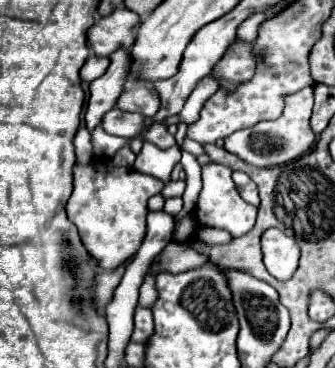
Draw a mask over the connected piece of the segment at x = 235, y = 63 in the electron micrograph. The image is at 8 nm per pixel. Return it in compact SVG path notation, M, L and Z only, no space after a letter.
M231 44L225 56L215 64L213 74L219 76L221 86L235 88L239 80L249 80L255 70L255 60L251 56L249 44Z

